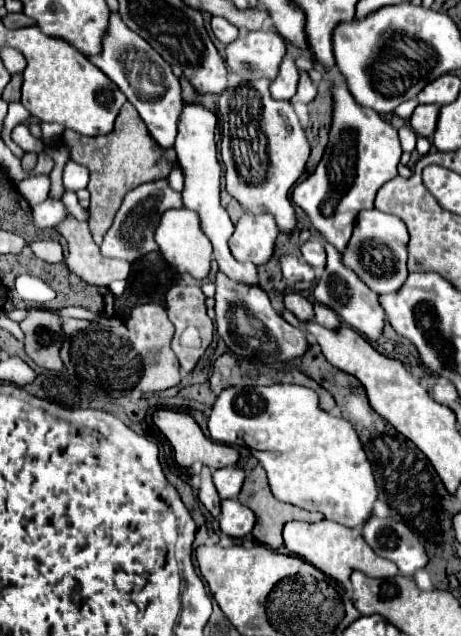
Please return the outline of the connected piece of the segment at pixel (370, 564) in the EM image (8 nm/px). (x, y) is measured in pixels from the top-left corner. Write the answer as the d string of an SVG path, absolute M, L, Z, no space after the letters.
M289 521L283 527L283 539L285 539L285 549L297 557L303 557L307 563L315 565L319 571L327 573L329 577L347 583L351 571L359 569L361 573L365 573L367 577L379 577L379 579L389 579L395 577L399 571L397 567L375 555L375 551L363 541L361 531L355 529L347 529L345 525L339 525L335 521L319 521L319 523L303 523L303 521Z

